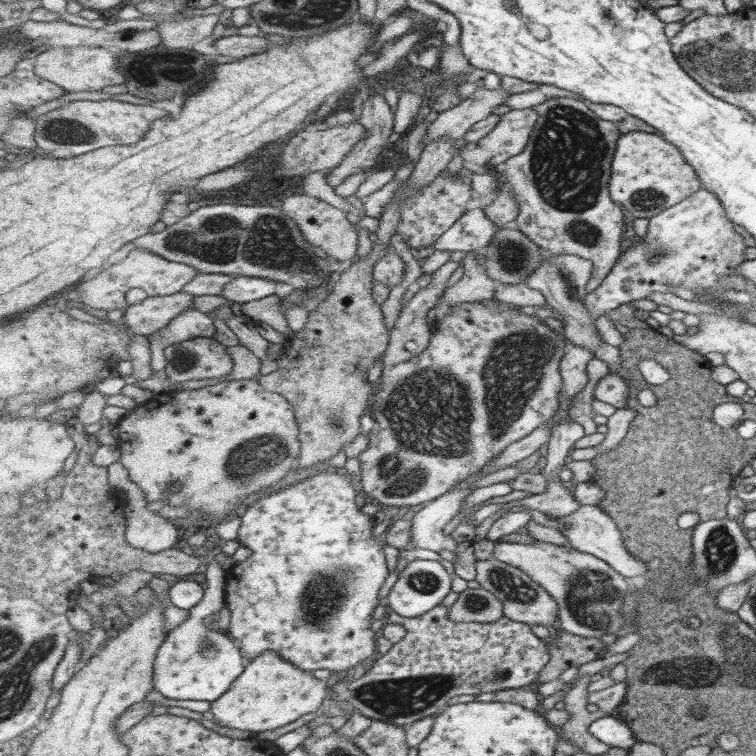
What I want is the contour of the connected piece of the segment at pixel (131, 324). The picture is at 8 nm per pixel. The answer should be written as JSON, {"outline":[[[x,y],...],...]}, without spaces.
{"outline":[[[182,291],[178,294],[168,295],[168,296],[157,296],[150,297],[143,301],[129,305],[126,309],[124,318],[127,320],[126,328],[133,334],[141,335],[153,335],[156,334],[162,328],[170,326],[170,322],[174,318],[178,318],[182,312],[190,310],[194,306],[194,294]]]}

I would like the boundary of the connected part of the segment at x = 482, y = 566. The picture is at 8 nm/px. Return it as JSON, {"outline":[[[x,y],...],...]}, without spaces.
{"outline":[[[498,558],[482,560],[477,563],[479,576],[477,581],[486,590],[493,592],[505,604],[505,616],[528,624],[541,624],[549,627],[560,618],[559,602],[544,588],[534,581],[524,570],[511,566]]]}

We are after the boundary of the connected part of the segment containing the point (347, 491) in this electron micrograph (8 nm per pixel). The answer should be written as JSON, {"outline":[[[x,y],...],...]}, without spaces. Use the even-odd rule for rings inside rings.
{"outline":[[[317,474],[312,478],[308,478],[300,483],[296,483],[290,487],[280,490],[279,492],[273,493],[270,496],[264,496],[264,498],[260,498],[256,503],[254,503],[246,513],[243,515],[243,525],[240,531],[239,540],[241,543],[248,548],[250,548],[253,553],[250,558],[244,562],[238,563],[232,570],[228,573],[227,583],[227,606],[231,609],[231,624],[230,624],[230,633],[233,634],[238,641],[242,641],[243,644],[243,652],[244,655],[247,656],[248,662],[254,660],[257,656],[264,654],[268,651],[276,651],[279,652],[284,658],[287,658],[289,661],[296,663],[299,667],[302,667],[307,671],[314,670],[330,670],[334,672],[344,672],[344,670],[352,670],[354,666],[358,666],[358,662],[363,664],[370,664],[370,656],[376,652],[376,648],[378,648],[378,644],[376,643],[377,638],[381,634],[381,632],[374,632],[372,630],[372,626],[374,626],[374,612],[376,612],[376,608],[378,608],[379,604],[384,604],[385,601],[380,601],[380,592],[382,592],[382,588],[384,588],[384,584],[386,584],[386,580],[388,580],[388,576],[390,576],[390,568],[388,568],[388,556],[386,556],[385,540],[384,536],[374,537],[374,528],[376,528],[376,524],[378,523],[381,517],[374,517],[366,514],[366,512],[362,512],[360,510],[360,506],[358,506],[358,502],[356,502],[356,496],[358,496],[358,490],[356,490],[356,486],[354,486],[355,482],[352,482],[352,478],[348,478],[348,476],[344,476],[344,474]]]}

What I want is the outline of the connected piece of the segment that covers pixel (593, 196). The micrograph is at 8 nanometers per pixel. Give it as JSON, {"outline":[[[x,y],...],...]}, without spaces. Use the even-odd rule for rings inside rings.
{"outline":[[[576,98],[544,99],[533,109],[539,114],[539,121],[529,145],[522,154],[499,166],[497,175],[506,178],[519,200],[520,210],[516,221],[524,234],[554,254],[576,254],[595,262],[594,278],[586,288],[588,293],[593,293],[614,270],[623,252],[620,243],[625,238],[626,214],[611,194],[614,154],[622,133],[617,122],[600,118],[589,104]]]}

